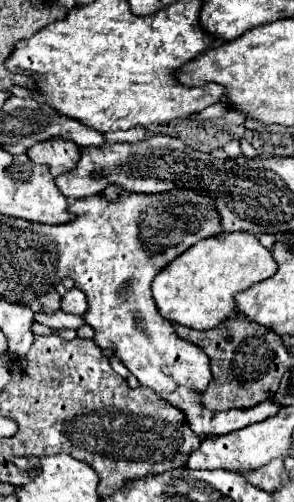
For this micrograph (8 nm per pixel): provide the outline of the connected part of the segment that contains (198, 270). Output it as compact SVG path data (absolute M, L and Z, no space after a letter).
M223 232L193 244L189 252L183 252L167 264L161 274L153 278L151 292L157 310L165 320L195 330L207 330L219 326L235 312L233 296L237 292L243 292L275 272L277 262L271 252L259 244L257 236L249 232Z

